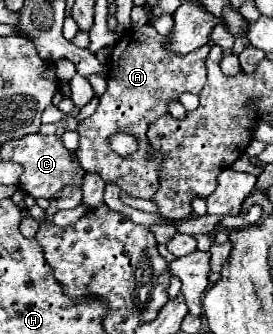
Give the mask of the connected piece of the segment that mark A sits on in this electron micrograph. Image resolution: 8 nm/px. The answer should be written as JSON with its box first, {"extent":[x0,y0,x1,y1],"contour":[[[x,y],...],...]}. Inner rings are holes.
{"extent":[77,25,209,199],"contour":[[[145,25],[137,31],[129,29],[125,35],[121,35],[109,57],[107,91],[99,99],[97,111],[77,127],[77,159],[81,167],[85,171],[99,173],[105,183],[119,185],[131,197],[151,199],[157,189],[158,168],[162,157],[149,157],[150,145],[145,131],[151,121],[159,119],[159,115],[167,111],[169,99],[177,99],[185,91],[199,95],[207,81],[205,59],[209,55],[209,49],[209,45],[203,45],[195,49],[195,53],[175,57],[163,49],[163,37],[151,25]],[[115,133],[131,133],[137,139],[137,151],[128,157],[116,154],[109,147],[109,137]]]}

